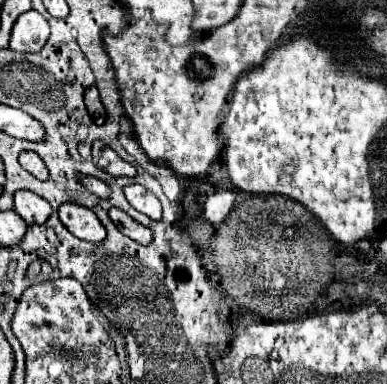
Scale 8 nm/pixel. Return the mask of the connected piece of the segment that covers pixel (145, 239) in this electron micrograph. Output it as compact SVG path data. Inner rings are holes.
M110 208L108 216L110 216L110 220L114 224L120 226L122 234L126 234L128 238L132 238L132 240L136 240L140 244L150 244L152 242L152 232L146 226L142 226L140 222L136 222L134 218L130 218L126 212L122 212L118 208Z

